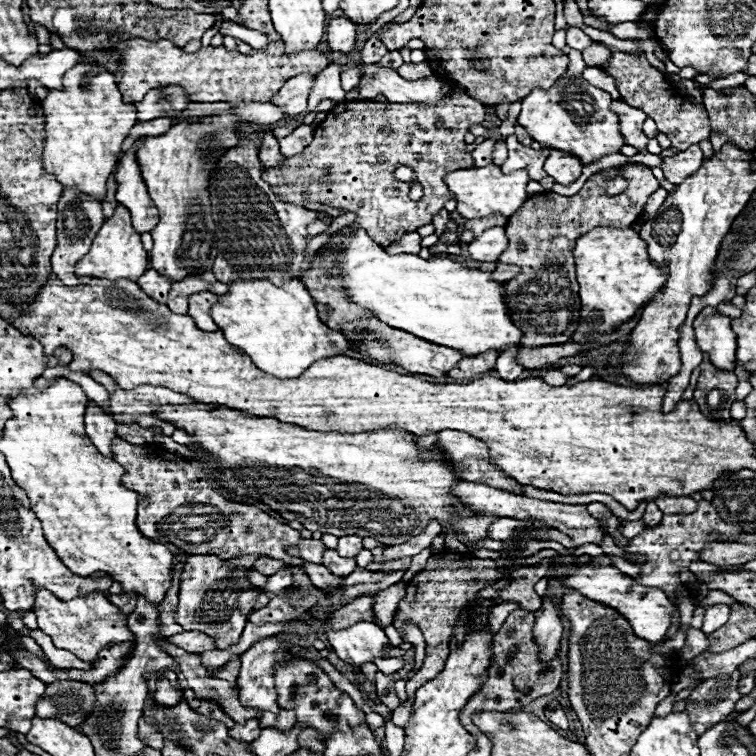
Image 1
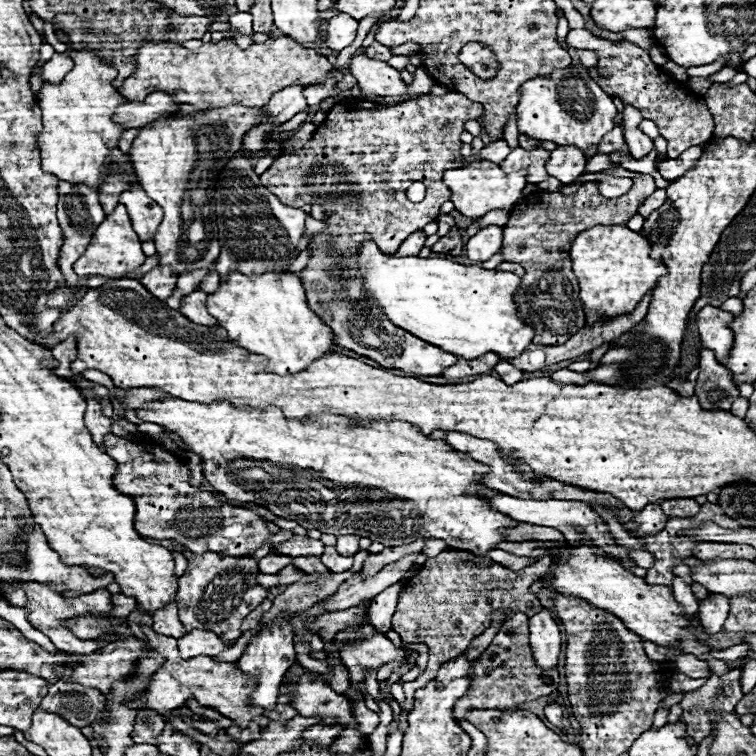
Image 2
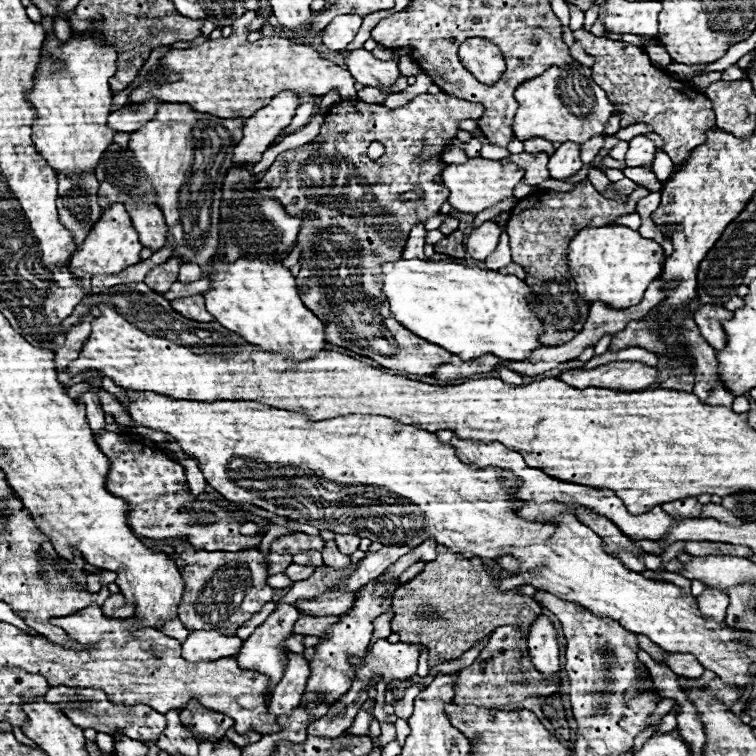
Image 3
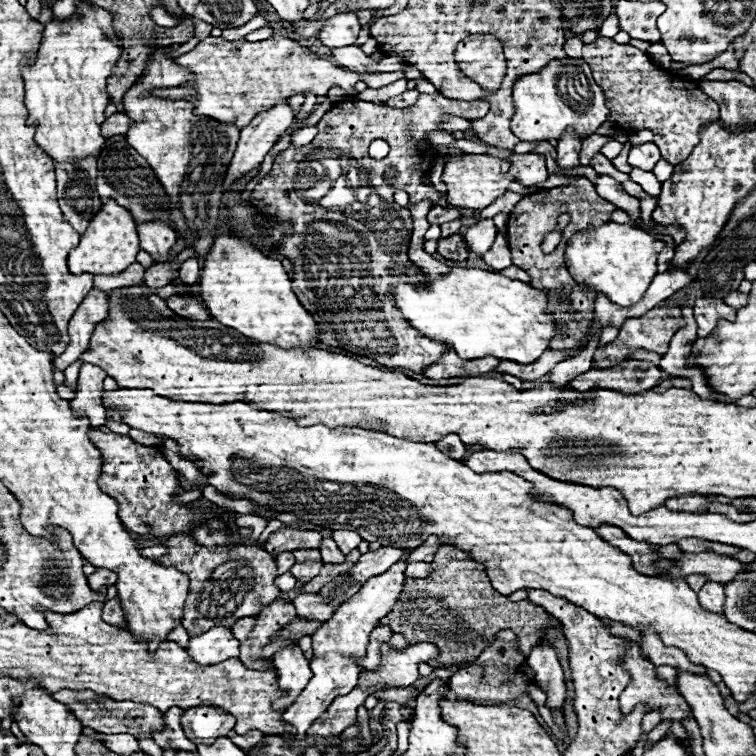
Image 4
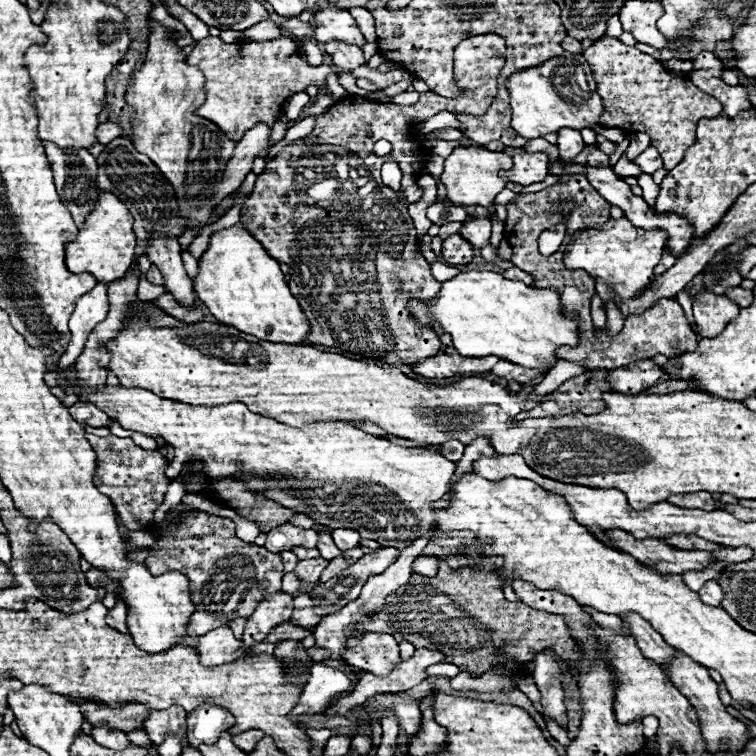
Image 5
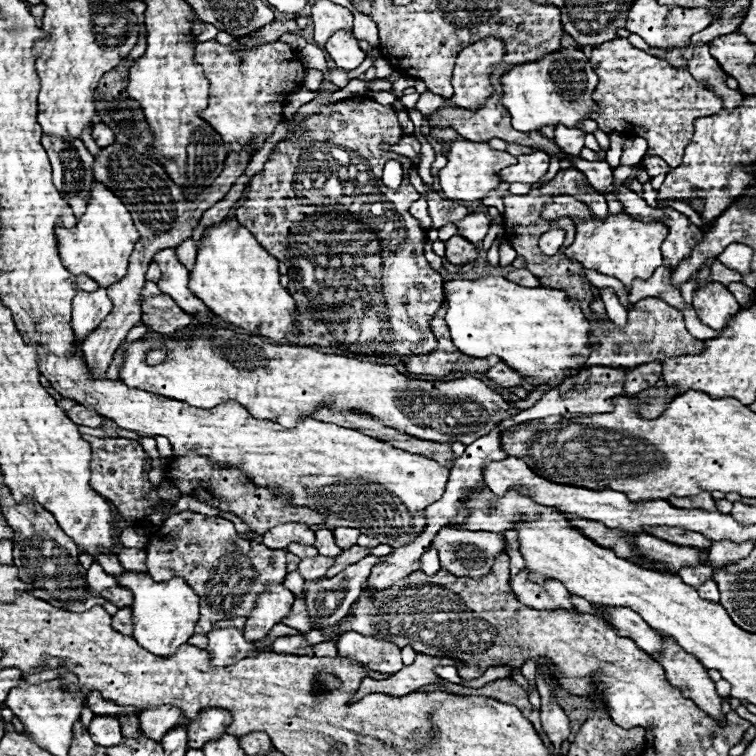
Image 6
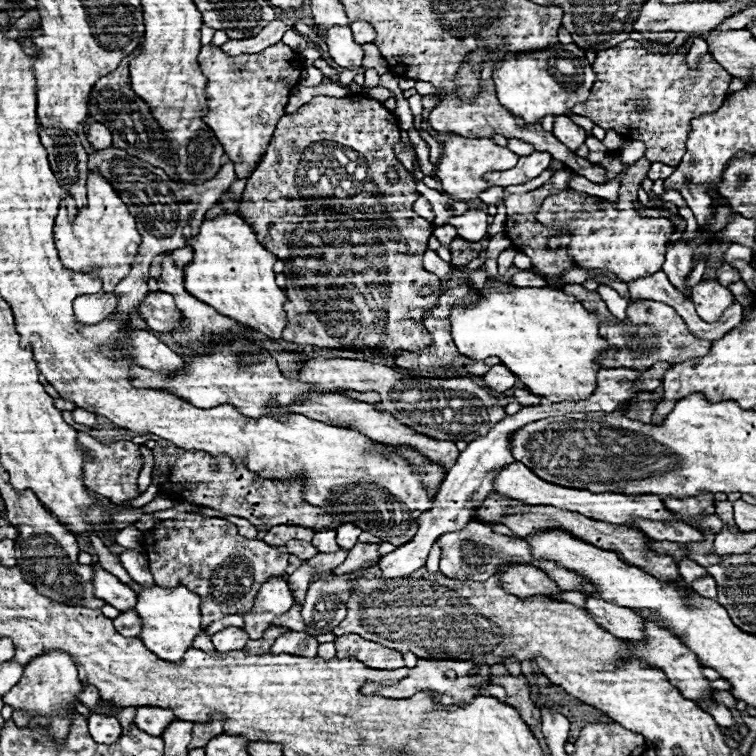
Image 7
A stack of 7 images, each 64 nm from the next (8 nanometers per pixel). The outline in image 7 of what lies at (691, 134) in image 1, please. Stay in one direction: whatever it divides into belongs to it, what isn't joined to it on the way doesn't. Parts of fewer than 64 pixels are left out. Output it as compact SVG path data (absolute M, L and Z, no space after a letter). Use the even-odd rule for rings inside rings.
M632 38L598 52L592 68L596 72L596 82L588 102L574 106L572 112L590 118L604 130L618 130L624 138L644 142L646 158L668 166L678 166L686 152L690 120L720 108L732 82L732 74L716 64L710 54L704 54L698 68L692 70L686 64L684 46L678 46L668 54L654 54Z

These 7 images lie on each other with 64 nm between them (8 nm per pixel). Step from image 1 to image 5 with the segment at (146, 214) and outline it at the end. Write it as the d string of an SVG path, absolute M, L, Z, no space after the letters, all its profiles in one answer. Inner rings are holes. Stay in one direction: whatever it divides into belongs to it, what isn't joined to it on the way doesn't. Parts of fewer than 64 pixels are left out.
M152 236L148 244L148 258L164 274L164 288L176 298L176 302L180 302L182 306L196 306L192 280L188 278L180 260L178 240Z

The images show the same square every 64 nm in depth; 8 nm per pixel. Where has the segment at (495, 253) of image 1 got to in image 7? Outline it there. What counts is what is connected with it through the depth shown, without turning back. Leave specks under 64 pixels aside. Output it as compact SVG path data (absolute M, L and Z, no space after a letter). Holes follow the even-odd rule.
M468 210L462 216L452 216L446 224L458 230L458 236L470 242L480 242L486 238L488 230L488 214L482 210Z

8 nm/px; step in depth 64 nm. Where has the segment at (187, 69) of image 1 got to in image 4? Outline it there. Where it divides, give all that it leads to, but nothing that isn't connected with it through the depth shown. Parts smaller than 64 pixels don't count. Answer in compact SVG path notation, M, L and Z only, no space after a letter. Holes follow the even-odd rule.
M278 34L262 42L246 42L244 38L228 42L222 38L208 36L192 52L178 56L176 62L180 66L188 66L196 74L196 82L178 88L158 90L156 94L172 100L184 100L192 98L190 94L196 92L198 98L192 98L192 102L196 102L196 114L210 116L218 122L236 124L240 130L248 126L248 122L252 122L256 114L270 110L272 106L276 106L276 102L282 102L294 94L304 94L308 86L310 92L314 92L316 96L326 96L334 84L338 84L344 94L352 94L350 88L354 88L358 80L364 80L370 88L382 88L394 80L406 78L402 68L392 74L360 74L354 70L338 68L330 60L318 58L314 52L300 46L296 40L282 38Z

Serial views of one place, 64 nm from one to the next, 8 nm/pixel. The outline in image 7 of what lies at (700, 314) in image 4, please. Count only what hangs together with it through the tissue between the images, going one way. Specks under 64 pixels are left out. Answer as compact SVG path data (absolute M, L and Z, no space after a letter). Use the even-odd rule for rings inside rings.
M704 280L692 288L692 302L704 322L718 322L724 310L734 304L734 296L720 282Z

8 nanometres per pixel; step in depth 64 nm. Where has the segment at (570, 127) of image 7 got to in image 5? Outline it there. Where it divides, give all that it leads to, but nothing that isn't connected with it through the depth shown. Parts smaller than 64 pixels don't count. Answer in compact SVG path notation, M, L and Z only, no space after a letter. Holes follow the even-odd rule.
M558 130L558 150L560 158L566 162L572 162L584 148L582 134L578 130Z

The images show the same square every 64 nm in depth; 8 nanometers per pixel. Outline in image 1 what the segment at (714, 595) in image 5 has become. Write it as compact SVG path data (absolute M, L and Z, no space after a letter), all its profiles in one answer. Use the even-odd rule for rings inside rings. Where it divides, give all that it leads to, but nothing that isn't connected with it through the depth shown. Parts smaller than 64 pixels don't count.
M726 604L708 606L706 612L704 612L704 626L702 626L702 632L704 632L704 634L716 632L720 626L724 626L724 624L728 622L728 616L730 616L730 608L728 608Z

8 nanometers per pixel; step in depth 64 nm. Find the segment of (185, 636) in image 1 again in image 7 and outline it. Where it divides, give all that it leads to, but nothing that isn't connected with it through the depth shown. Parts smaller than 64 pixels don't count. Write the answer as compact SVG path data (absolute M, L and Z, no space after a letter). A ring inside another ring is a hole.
M234 626L224 628L222 632L218 632L218 634L212 636L212 642L214 642L214 646L216 646L216 650L220 654L234 652L234 650L244 650L244 646L246 646L248 640L250 640L248 634L244 634L242 628L234 628Z

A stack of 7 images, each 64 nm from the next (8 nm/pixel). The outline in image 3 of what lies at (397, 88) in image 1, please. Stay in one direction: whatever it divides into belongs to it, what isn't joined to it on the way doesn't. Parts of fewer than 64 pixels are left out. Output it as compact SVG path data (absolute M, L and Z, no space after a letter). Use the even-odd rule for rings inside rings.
M358 48L342 52L342 58L352 76L356 78L356 82L362 82L364 86L374 86L376 82L388 82L388 80L392 80L394 84L400 76L396 54L392 56L392 60L378 60L368 50Z

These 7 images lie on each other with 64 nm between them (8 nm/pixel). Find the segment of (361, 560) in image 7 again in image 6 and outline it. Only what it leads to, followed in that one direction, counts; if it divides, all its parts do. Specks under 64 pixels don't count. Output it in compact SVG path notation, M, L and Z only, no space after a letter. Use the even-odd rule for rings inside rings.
M352 546L352 548L348 548L348 550L344 550L340 556L338 556L338 562L326 572L326 578L332 578L332 576L336 576L336 574L340 574L340 570L344 570L344 568L348 568L350 564L356 564L356 562L360 562L360 558L366 558L366 556L370 556L370 550L372 548L366 548L366 546Z

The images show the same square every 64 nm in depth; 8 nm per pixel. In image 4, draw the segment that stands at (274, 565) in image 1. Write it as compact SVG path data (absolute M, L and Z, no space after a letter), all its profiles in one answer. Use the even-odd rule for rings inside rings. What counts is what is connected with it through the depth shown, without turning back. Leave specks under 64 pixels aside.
M282 552L276 556L276 562L278 562L278 574L284 574L284 572L290 572L290 568L294 566L294 556L292 552Z

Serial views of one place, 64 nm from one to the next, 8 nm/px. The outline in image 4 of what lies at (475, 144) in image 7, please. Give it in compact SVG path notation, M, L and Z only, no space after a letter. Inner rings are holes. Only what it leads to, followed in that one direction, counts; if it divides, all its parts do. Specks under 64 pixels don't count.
M462 154L460 158L452 158L444 166L442 182L448 186L446 200L456 208L470 208L470 210L482 210L490 206L498 196L502 196L508 190L508 184L514 180L510 176L504 176L510 168L510 162L504 158L494 158L488 154Z

